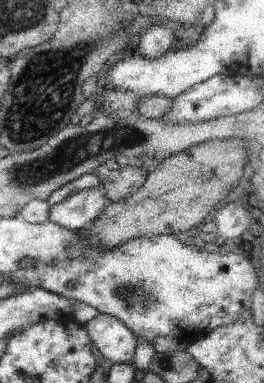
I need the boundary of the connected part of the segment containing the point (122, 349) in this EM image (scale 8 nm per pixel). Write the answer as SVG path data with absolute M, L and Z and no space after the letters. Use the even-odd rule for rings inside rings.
M100 313L84 327L104 359L110 359L114 364L125 364L133 359L137 337L119 319Z

